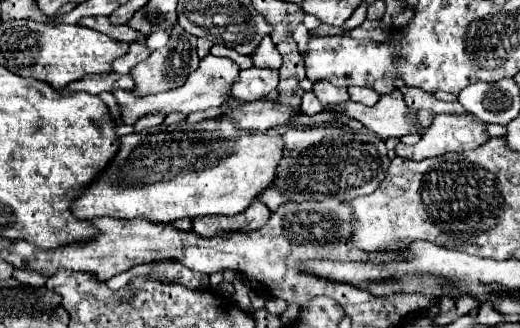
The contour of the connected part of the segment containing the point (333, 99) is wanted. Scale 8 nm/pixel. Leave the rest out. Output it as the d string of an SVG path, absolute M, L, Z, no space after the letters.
M315 81L313 83L313 93L317 95L317 99L323 103L323 107L331 107L331 105L341 105L349 99L347 89L343 87L335 87L329 81Z

